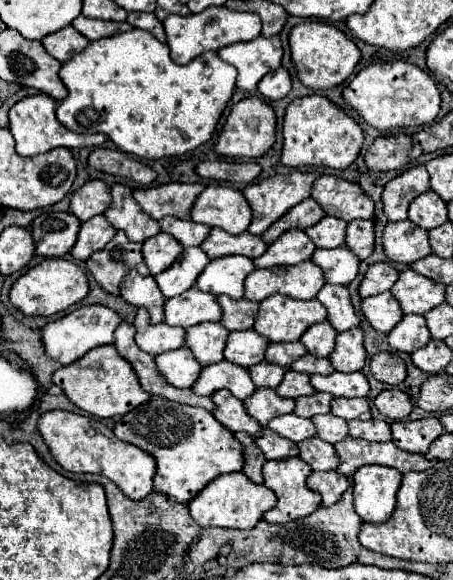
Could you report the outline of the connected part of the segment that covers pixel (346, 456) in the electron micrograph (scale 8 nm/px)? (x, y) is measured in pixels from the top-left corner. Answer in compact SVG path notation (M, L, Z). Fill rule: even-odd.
M346 436L342 442L336 444L336 452L340 456L340 466L336 468L338 474L354 474L360 466L366 464L382 464L400 470L402 474L412 470L426 470L434 466L436 460L428 460L422 454L410 454L400 450L394 442L366 442L362 438Z

